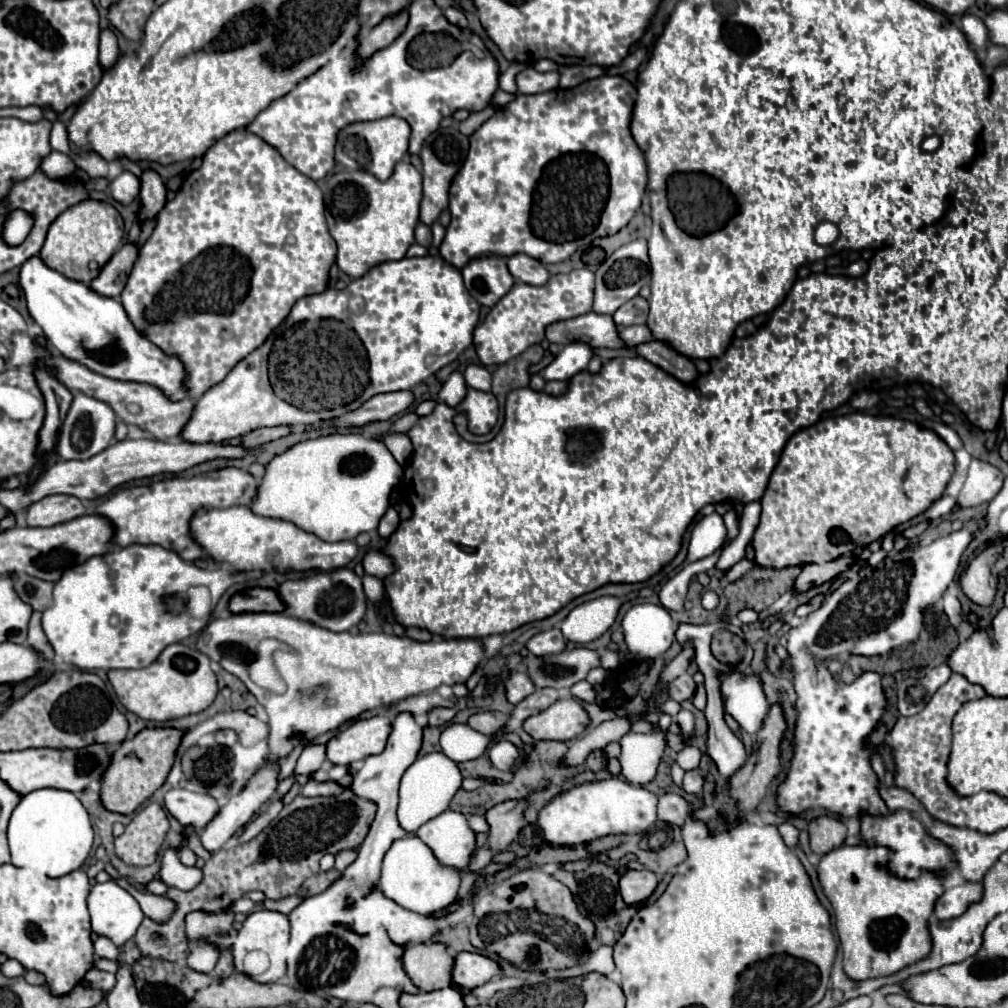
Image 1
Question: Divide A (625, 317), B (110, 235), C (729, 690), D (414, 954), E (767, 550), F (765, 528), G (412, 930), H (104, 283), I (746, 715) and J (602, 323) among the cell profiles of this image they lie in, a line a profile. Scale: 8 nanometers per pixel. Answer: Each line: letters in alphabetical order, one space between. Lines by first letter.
A
B
C I
D
E F
G
H
J

